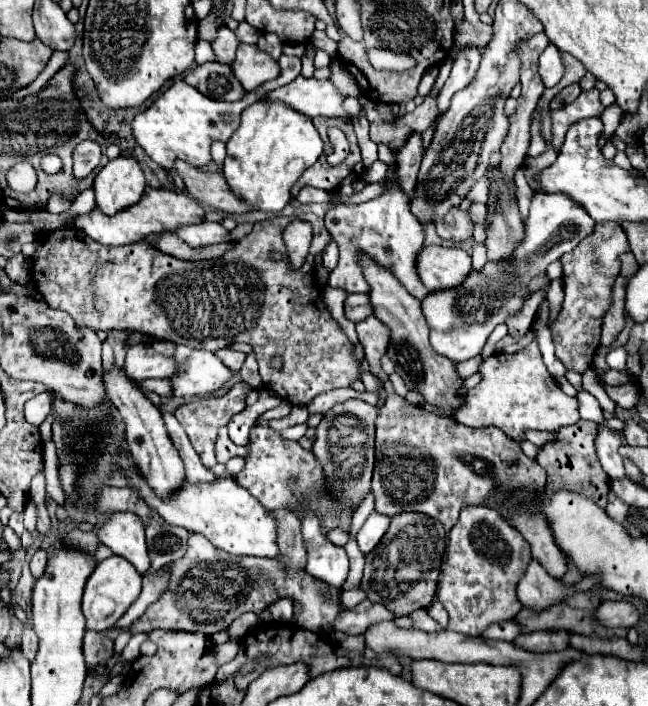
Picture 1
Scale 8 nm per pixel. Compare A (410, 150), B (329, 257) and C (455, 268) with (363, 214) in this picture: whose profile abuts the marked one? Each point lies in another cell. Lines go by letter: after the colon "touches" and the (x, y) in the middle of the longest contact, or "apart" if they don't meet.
A: touches (404, 192)
B: touches (338, 254)
C: touches (417, 272)

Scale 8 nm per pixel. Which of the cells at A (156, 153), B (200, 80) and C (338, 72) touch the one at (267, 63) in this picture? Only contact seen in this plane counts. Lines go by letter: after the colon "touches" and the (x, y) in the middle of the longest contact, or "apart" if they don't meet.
A: touches (269, 80)
B: touches (237, 78)
C: apart

